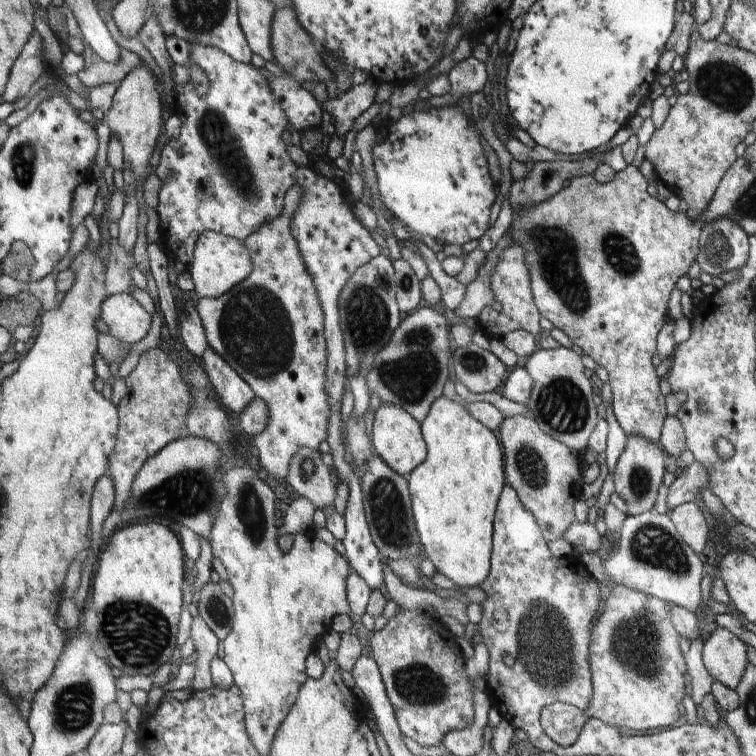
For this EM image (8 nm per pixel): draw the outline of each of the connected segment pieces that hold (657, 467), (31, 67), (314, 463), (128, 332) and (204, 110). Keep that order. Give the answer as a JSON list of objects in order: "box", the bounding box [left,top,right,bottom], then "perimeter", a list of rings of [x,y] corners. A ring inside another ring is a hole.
[{"box":[613,435,665,515],"perimeter":[[[628,435],[626,449],[622,452],[613,474],[615,494],[626,502],[628,515],[640,515],[654,510],[657,491],[663,485],[665,454],[658,443],[651,442],[642,435]]]},{"box":[1,30,46,104],"perimeter":[[[34,30],[31,40],[24,46],[20,57],[14,62],[1,103],[14,104],[28,93],[30,87],[45,70],[46,64],[42,62],[42,54],[42,38]]]},{"box":[284,447,338,511],"perimeter":[[[307,447],[301,449],[291,461],[284,483],[298,492],[300,497],[306,498],[316,509],[324,511],[334,506],[338,484],[334,483],[319,451]]]},{"box":[99,293,151,345],"perimeter":[[[130,293],[106,296],[99,318],[106,324],[113,338],[131,345],[142,341],[151,326],[151,315]]]},{"box":[155,44,297,268],"perimeter":[[[196,44],[190,51],[190,61],[185,65],[173,62],[173,80],[177,85],[174,88],[174,114],[182,122],[182,128],[178,138],[167,141],[160,152],[162,159],[156,173],[164,186],[160,188],[160,202],[155,209],[160,217],[160,244],[164,245],[172,261],[181,262],[187,268],[193,260],[195,245],[205,231],[215,231],[243,242],[265,223],[279,218],[283,197],[295,186],[297,170],[281,140],[282,131],[289,121],[281,106],[273,100],[264,76],[252,64],[238,63],[215,47]],[[192,63],[199,65],[207,75],[210,87],[205,98],[198,97],[193,90],[187,72]]]}]

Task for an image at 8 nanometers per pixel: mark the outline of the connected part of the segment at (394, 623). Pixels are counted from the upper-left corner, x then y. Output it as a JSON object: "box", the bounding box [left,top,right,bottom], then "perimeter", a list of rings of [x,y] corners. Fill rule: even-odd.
{"box":[369,606,475,748],"perimeter":[[[399,606],[386,627],[380,632],[373,631],[369,639],[373,660],[381,673],[386,695],[403,736],[428,748],[440,745],[450,732],[463,730],[474,723],[475,687],[466,674],[466,656],[438,617],[422,610],[404,610]]]}

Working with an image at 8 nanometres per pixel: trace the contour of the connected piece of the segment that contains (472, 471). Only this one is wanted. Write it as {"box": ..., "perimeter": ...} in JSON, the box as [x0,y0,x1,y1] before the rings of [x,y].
{"box":[406,396,507,588],"perimeter":[[[444,396],[432,404],[428,417],[422,422],[421,434],[427,447],[427,458],[406,476],[406,480],[422,556],[430,559],[436,570],[449,578],[455,588],[480,586],[491,570],[493,519],[500,494],[507,483],[498,438],[465,412],[460,400],[452,401]]]}

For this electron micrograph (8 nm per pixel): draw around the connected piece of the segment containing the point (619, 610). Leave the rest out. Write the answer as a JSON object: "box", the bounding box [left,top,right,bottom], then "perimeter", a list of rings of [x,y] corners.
{"box":[585,585,687,732],"perimeter":[[[612,585],[611,589],[610,596],[606,602],[602,602],[601,610],[591,626],[589,668],[593,692],[585,714],[608,726],[640,732],[673,726],[683,713],[681,702],[685,695],[684,674],[687,667],[681,654],[678,634],[667,612],[672,604],[623,585]]]}

